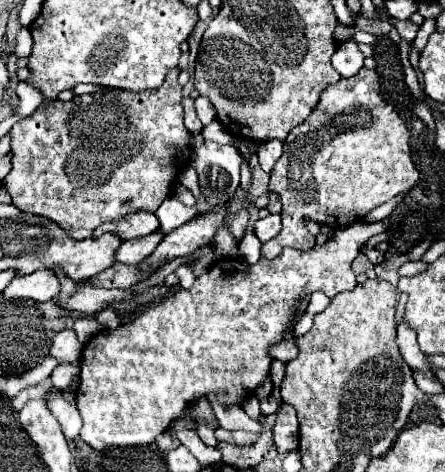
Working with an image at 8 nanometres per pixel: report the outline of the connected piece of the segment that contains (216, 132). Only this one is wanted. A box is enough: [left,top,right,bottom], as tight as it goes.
[202,120,232,144]

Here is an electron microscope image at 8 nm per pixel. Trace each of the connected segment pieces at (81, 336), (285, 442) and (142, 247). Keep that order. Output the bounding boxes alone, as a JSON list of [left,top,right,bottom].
[[73,318,102,344],[274,404,298,454],[114,232,164,266]]

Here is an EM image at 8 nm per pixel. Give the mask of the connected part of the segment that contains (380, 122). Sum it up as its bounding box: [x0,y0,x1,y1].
[262,68,410,258]

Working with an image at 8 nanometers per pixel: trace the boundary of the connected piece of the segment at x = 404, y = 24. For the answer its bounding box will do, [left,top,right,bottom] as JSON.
[392,18,420,42]

